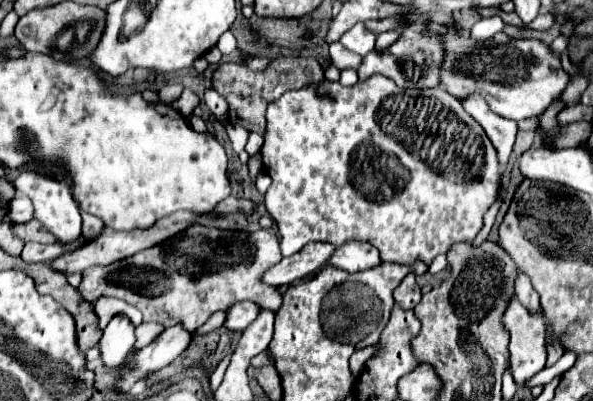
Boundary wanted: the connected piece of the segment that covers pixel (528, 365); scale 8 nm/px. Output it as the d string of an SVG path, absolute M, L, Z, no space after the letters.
M513 297L501 317L503 327L509 331L511 341L509 341L509 361L511 361L511 373L517 385L521 385L523 381L531 379L535 373L539 373L545 367L545 327L547 321L541 313L541 309L537 313L531 313L529 309L525 309L517 297Z

